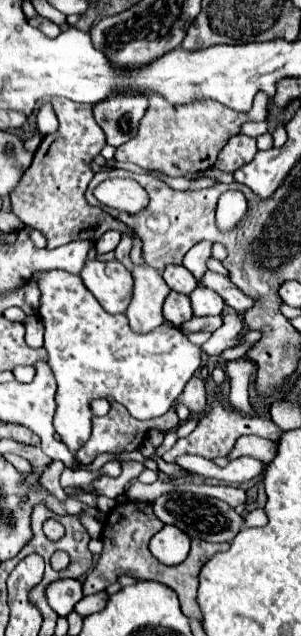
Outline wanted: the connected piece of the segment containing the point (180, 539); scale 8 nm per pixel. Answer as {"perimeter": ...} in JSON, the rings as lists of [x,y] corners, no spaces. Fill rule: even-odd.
{"perimeter":[[[164,526],[150,540],[150,552],[164,566],[180,564],[182,560],[186,560],[188,550],[190,550],[190,538],[174,526]]]}

